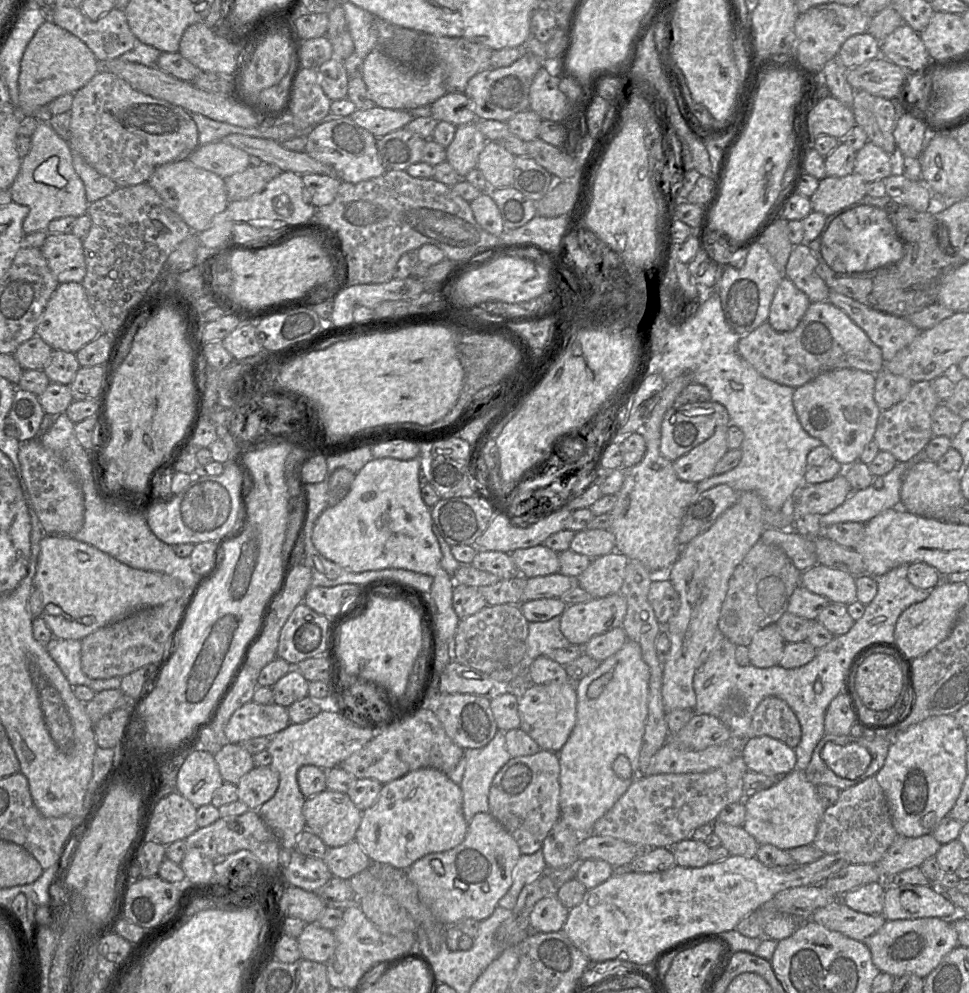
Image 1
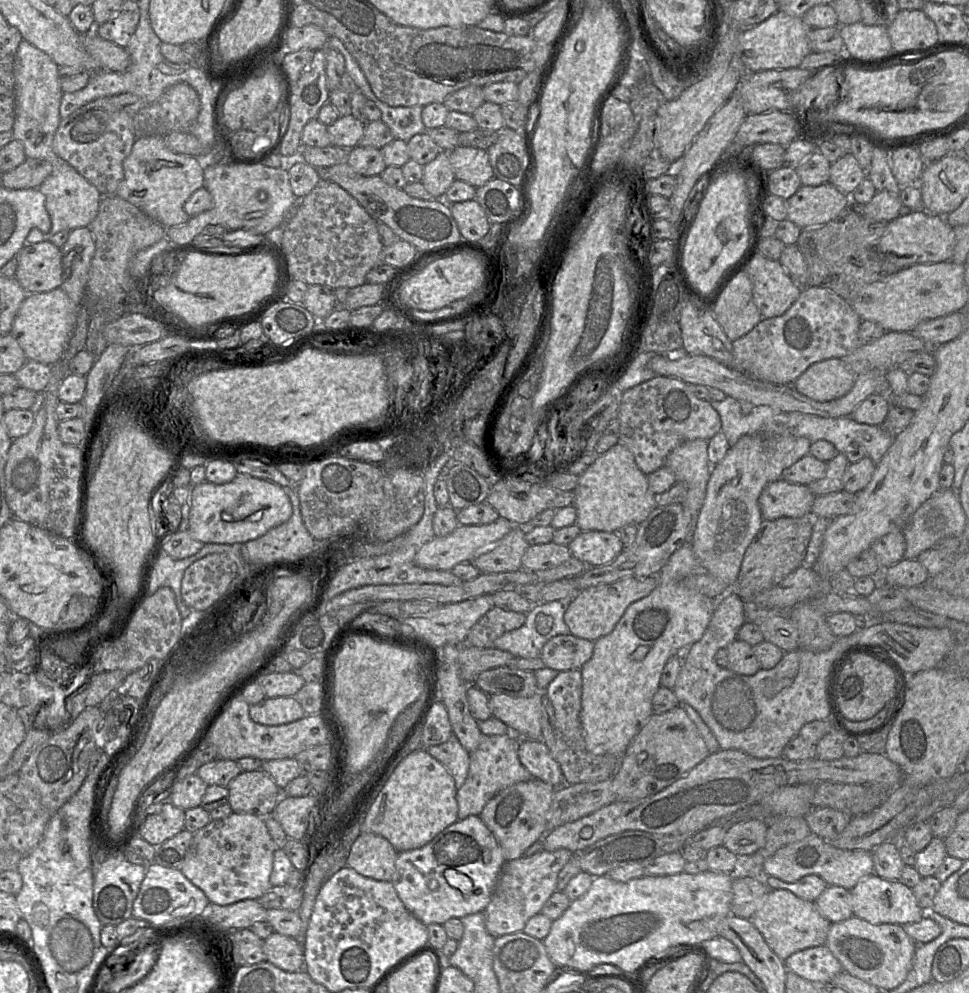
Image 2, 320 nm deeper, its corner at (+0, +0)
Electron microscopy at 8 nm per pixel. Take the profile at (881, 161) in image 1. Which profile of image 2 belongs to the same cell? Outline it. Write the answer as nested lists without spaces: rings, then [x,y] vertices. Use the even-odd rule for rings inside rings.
[[[845,153],[831,164],[829,183],[850,196],[866,177],[867,171],[860,167],[855,157],[851,153]]]

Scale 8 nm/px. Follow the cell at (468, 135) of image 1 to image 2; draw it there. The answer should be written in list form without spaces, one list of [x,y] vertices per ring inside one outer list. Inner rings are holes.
[[[441,151],[434,160],[424,165],[423,177],[420,182],[433,199],[443,199],[455,179],[449,161],[449,152]]]

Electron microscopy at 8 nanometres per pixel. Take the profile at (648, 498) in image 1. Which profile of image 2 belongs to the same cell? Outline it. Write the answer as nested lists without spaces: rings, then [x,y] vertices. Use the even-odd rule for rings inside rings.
[[[617,443],[600,455],[587,470],[579,475],[574,491],[573,506],[577,510],[576,525],[581,531],[615,532],[628,524],[639,524],[657,507],[656,496],[649,488],[647,475],[637,466],[632,452]]]

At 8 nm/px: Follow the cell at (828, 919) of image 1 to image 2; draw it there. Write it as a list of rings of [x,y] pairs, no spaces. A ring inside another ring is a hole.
[[[769,890],[765,900],[749,920],[782,960],[797,951],[825,945],[832,924],[820,914],[814,902],[803,900],[787,890]]]

